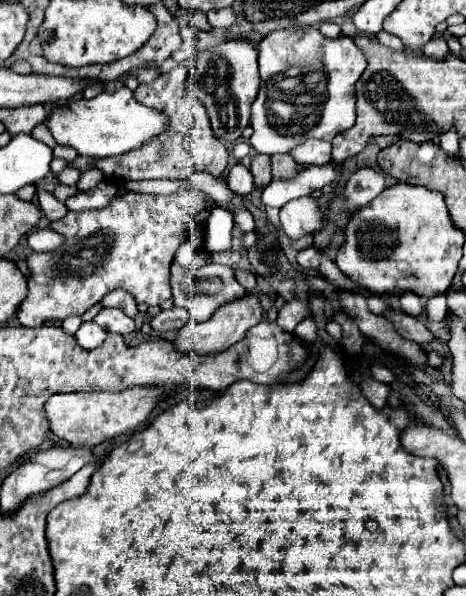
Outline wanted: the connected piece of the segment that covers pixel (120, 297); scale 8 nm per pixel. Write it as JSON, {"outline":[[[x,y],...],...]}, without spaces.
{"outline":[[[114,290],[110,292],[108,296],[102,298],[102,304],[104,306],[110,306],[110,308],[120,308],[124,310],[130,318],[134,318],[138,314],[138,306],[136,306],[136,300],[132,298],[132,294],[124,292],[124,290]]]}

